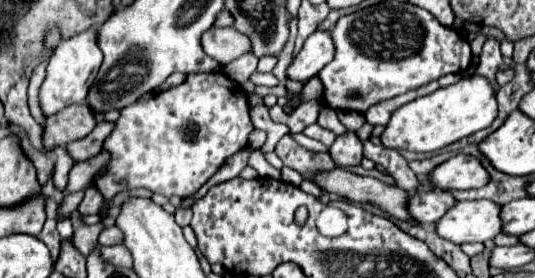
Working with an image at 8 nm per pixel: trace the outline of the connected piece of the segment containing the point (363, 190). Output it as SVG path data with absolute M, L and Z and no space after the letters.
M344 168L320 172L316 176L316 184L332 194L338 194L338 196L350 200L350 202L358 202L358 204L368 202L398 220L418 224L410 218L410 212L408 212L410 194L398 186L384 184L372 176L356 176Z

